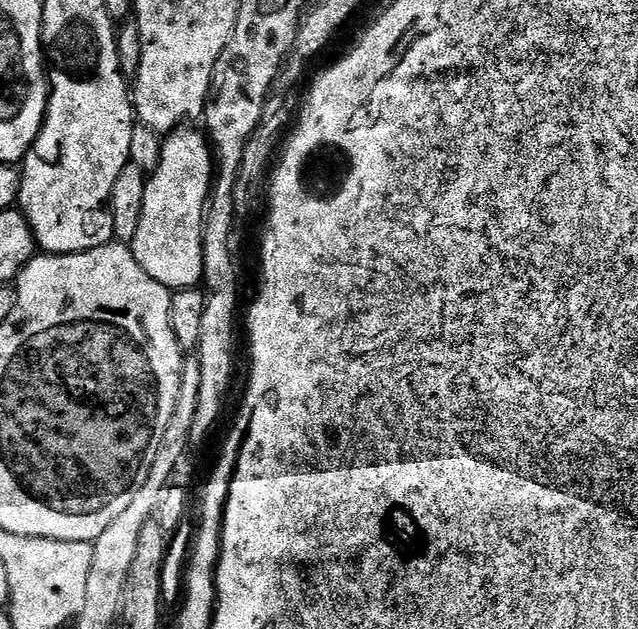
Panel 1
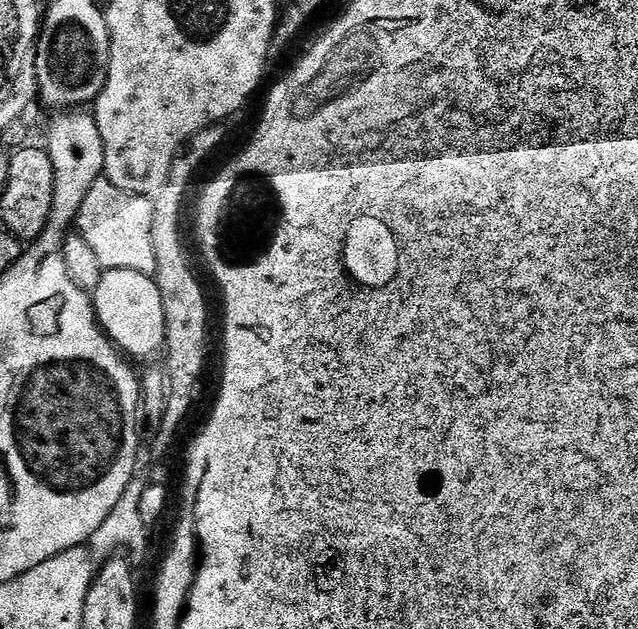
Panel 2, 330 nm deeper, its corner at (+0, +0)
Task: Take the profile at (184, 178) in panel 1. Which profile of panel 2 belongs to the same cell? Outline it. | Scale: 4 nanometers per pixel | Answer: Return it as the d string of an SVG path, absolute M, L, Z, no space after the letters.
M110 268L100 273L100 281L91 293L92 309L96 312L96 321L104 329L108 339L120 349L125 357L148 356L155 357L164 348L164 307L160 288L155 279L138 270L122 270L121 268Z

